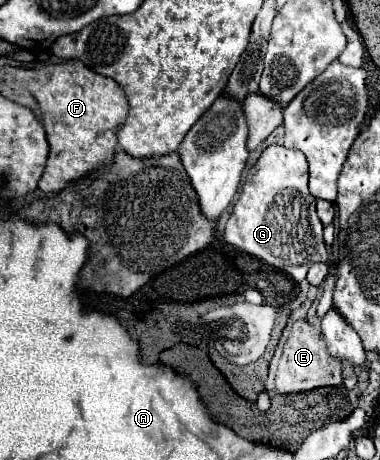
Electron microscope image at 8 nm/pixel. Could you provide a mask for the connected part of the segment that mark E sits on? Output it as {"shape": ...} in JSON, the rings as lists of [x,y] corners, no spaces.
{"shape":[[[297,320],[283,346],[283,354],[281,354],[277,376],[275,376],[275,390],[281,394],[291,394],[291,392],[307,392],[321,386],[335,386],[343,382],[341,372],[343,372],[343,364],[341,360],[333,360],[329,356],[321,332],[315,330],[311,322]]]}

